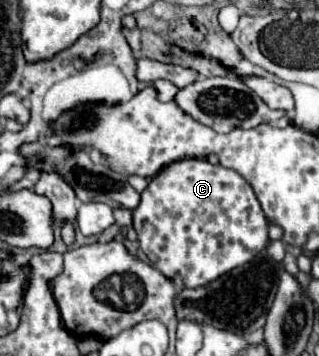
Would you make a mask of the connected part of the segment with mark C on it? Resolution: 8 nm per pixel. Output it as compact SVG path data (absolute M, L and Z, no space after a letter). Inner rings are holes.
M183 159L161 169L149 187L141 193L141 203L133 211L133 227L139 235L139 245L151 265L159 269L181 291L185 287L203 287L223 273L249 263L269 245L269 221L253 193L253 187L233 169L211 165L207 159Z

